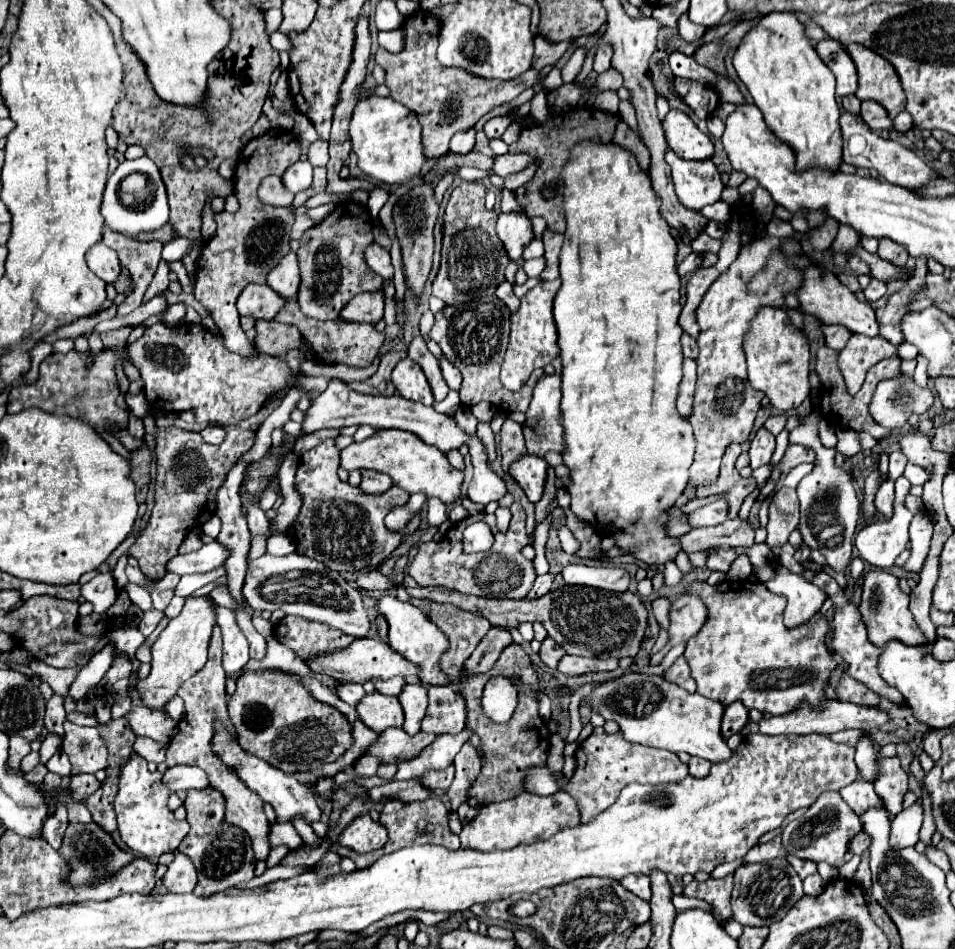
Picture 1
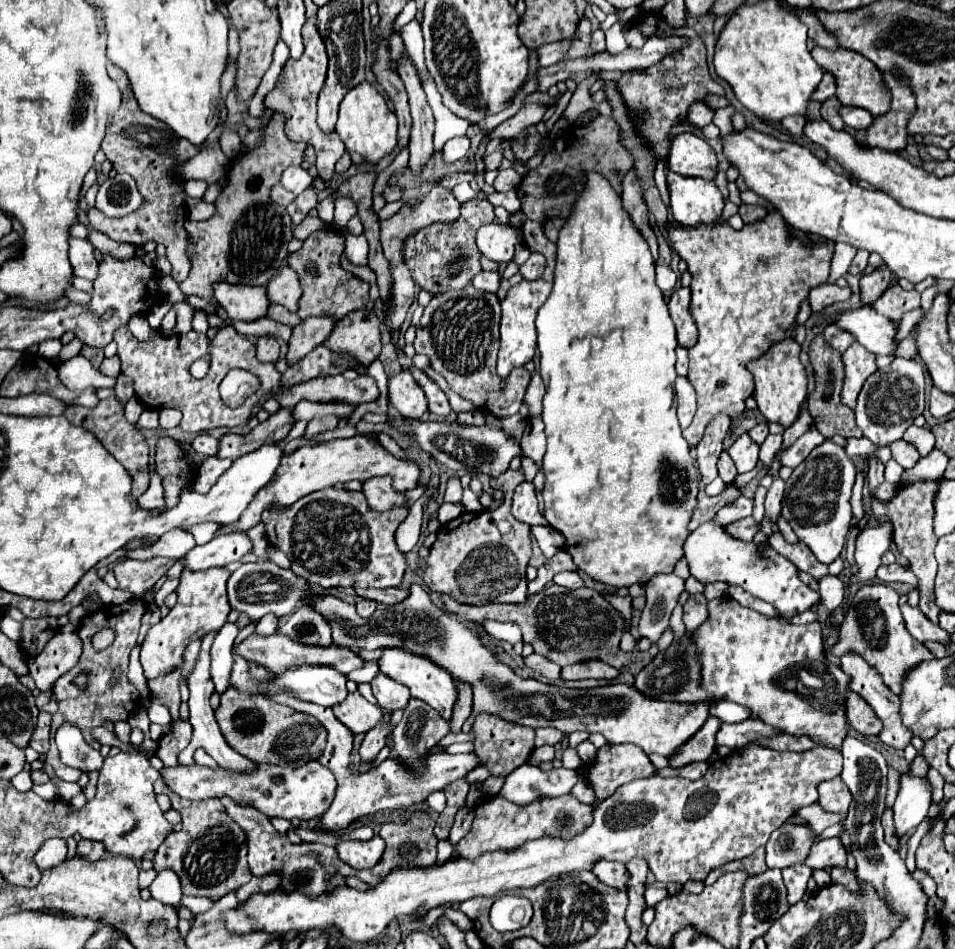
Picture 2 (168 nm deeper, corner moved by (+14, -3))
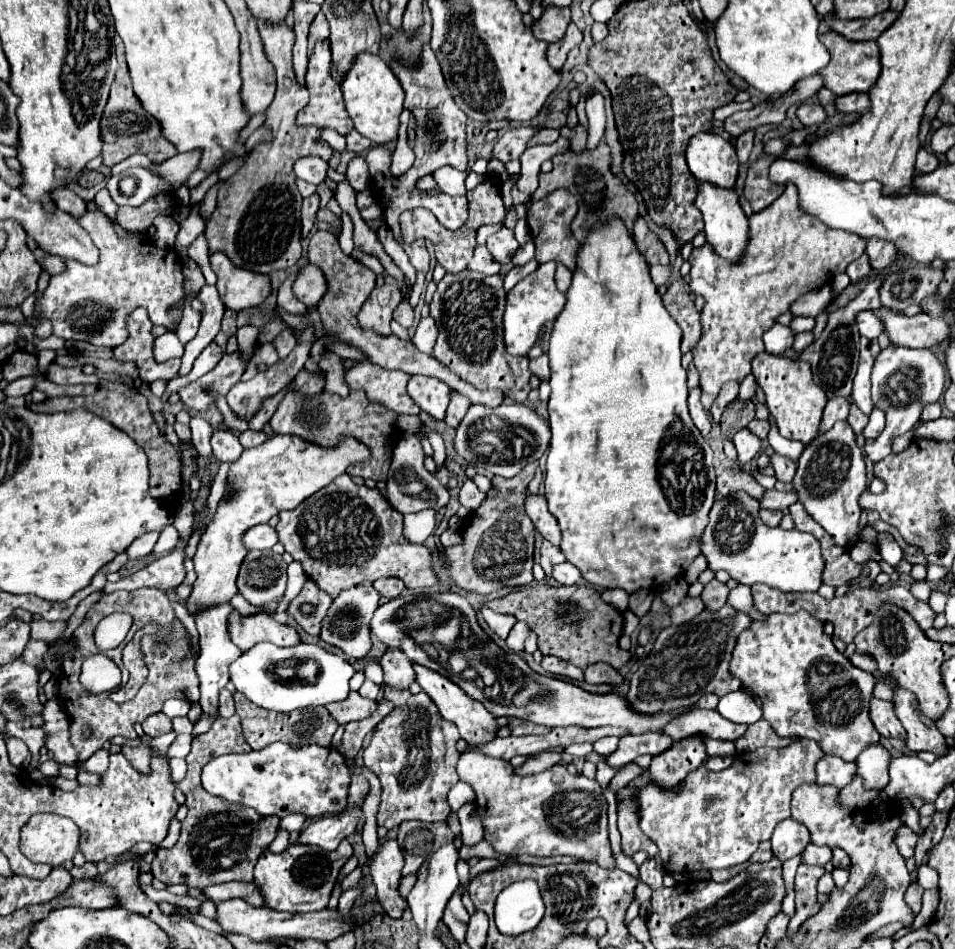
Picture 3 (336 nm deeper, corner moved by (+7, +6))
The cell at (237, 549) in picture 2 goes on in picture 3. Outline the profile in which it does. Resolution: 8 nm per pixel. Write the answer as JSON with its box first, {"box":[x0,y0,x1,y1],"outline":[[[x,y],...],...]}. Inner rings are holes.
{"box":[245,523,277,549],"outline":[[[269,523],[251,527],[245,533],[245,545],[247,549],[271,549],[277,543],[277,531]]]}

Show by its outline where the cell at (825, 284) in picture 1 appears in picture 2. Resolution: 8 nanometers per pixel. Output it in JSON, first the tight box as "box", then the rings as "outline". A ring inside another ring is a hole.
{"box":[832,306,896,356],"outline":[[[862,306],[856,310],[842,310],[832,316],[832,324],[840,330],[850,332],[858,344],[862,344],[872,354],[892,356],[896,328],[886,320],[886,316],[878,316],[870,306]]]}

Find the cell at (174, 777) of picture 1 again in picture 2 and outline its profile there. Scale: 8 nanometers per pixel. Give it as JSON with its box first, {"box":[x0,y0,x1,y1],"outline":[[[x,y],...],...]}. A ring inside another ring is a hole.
{"box":[160,760,336,820],"outline":[[[312,760],[310,764],[304,764],[300,768],[278,768],[274,764],[258,764],[258,772],[254,776],[246,776],[240,772],[224,772],[222,768],[210,770],[206,766],[176,766],[168,768],[164,766],[160,770],[164,782],[172,792],[186,800],[204,800],[204,798],[222,798],[228,796],[234,802],[242,806],[254,806],[268,818],[300,818],[300,820],[312,820],[320,818],[326,808],[330,808],[330,800],[334,800],[336,792],[336,778],[334,774]]]}

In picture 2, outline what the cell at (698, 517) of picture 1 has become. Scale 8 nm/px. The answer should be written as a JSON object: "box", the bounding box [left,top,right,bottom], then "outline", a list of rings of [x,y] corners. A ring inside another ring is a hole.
{"box":[712,496,752,526],"outline":[[[738,496],[734,502],[720,508],[716,512],[716,516],[712,518],[712,522],[718,524],[718,526],[726,526],[726,524],[732,524],[732,522],[736,522],[740,518],[750,516],[750,514],[752,514],[752,500],[748,500],[744,496]]]}

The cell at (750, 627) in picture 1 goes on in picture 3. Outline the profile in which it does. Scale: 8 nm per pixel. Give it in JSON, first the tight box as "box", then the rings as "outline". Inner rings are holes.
{"box":[729,611,881,761],"outline":[[[797,611],[793,615],[773,613],[767,621],[755,621],[753,627],[743,631],[739,637],[729,669],[737,679],[741,679],[745,689],[753,689],[761,697],[763,719],[771,723],[779,737],[813,739],[819,743],[823,753],[841,757],[843,761],[855,761],[861,751],[881,741],[881,735],[869,717],[875,677],[853,667],[851,661],[835,649],[831,637],[823,633],[823,623],[807,611]]]}

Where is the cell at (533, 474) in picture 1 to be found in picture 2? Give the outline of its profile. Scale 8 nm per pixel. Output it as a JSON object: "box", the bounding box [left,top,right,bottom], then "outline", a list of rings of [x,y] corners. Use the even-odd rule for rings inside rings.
{"box":[512,480,546,526],"outline":[[[524,480],[522,484],[516,486],[514,498],[512,498],[512,514],[514,518],[526,522],[528,526],[534,526],[534,524],[546,526],[546,518],[538,510],[538,500],[536,500],[532,482]]]}

